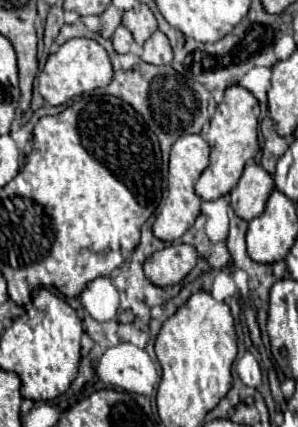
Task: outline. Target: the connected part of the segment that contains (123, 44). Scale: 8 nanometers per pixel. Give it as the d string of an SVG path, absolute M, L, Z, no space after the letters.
M119 26L119 28L115 30L115 34L113 34L111 42L113 42L113 48L115 48L115 52L117 52L117 54L125 54L125 52L129 52L129 50L131 50L133 36L131 36L131 32L129 32L125 26Z

